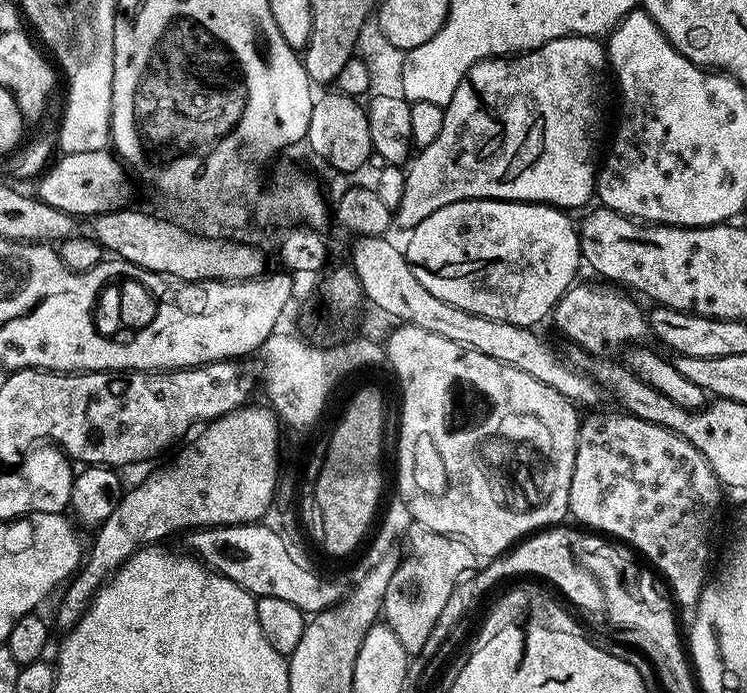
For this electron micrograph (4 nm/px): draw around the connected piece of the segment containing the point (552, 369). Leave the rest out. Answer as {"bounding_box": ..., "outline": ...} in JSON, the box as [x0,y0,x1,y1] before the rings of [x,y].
{"bounding_box":[350,236,602,410],"outline":[[[361,236],[355,241],[352,248],[352,261],[350,267],[355,272],[363,299],[368,300],[380,312],[393,316],[396,322],[413,324],[422,330],[430,330],[430,334],[438,334],[441,338],[450,338],[450,342],[458,342],[458,346],[466,346],[470,350],[478,350],[478,354],[486,354],[486,358],[494,358],[506,366],[514,366],[514,370],[522,370],[522,374],[530,374],[530,378],[538,378],[538,382],[546,382],[550,390],[558,390],[573,404],[584,410],[592,410],[597,407],[602,388],[591,375],[579,372],[571,368],[550,345],[546,344],[542,337],[532,328],[514,326],[514,322],[498,322],[498,318],[486,318],[482,314],[470,314],[470,310],[462,310],[458,306],[450,306],[450,302],[442,302],[442,298],[430,294],[422,282],[418,282],[416,269],[408,263],[408,257],[400,252],[384,236]]]}

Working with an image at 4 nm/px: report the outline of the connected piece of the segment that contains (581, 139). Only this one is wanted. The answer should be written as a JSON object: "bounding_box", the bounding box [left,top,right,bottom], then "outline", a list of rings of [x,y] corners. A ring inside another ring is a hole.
{"bounding_box":[394,36,609,230],"outline":[[[563,36],[557,40],[548,40],[532,51],[513,55],[511,58],[489,58],[479,60],[473,68],[458,82],[458,90],[450,98],[444,108],[442,130],[438,130],[438,138],[430,142],[430,146],[419,149],[411,157],[404,174],[404,193],[400,203],[394,209],[395,227],[411,230],[419,226],[434,210],[442,210],[442,206],[450,206],[459,200],[519,200],[551,204],[553,208],[573,210],[580,208],[589,199],[593,199],[596,190],[596,174],[598,171],[598,152],[596,156],[596,139],[600,136],[600,88],[604,84],[604,72],[609,71],[608,54],[605,45],[599,39],[590,36]]]}

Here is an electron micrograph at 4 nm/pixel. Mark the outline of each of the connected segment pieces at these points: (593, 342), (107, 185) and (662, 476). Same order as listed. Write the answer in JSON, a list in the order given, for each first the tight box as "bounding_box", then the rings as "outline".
[{"bounding_box":[551,282,650,356],"outline":[[[604,282],[580,283],[573,283],[552,310],[551,323],[556,323],[556,328],[562,335],[569,336],[578,347],[585,348],[596,356],[610,351],[611,348],[620,348],[623,344],[635,345],[640,342],[635,340],[649,335],[650,329],[645,309],[640,309],[631,300],[633,297],[627,291],[609,286]]]},{"bounding_box":[35,151,132,218],"outline":[[[111,151],[103,152],[65,152],[35,181],[35,195],[46,206],[54,206],[54,210],[65,212],[77,218],[91,218],[103,212],[116,212],[129,203],[128,195],[132,188],[128,185],[129,173],[125,165]]]},{"bounding_box":[568,410,726,610],"outline":[[[592,410],[583,417],[580,426],[580,437],[576,443],[576,457],[574,458],[574,474],[570,478],[570,498],[568,499],[568,511],[571,519],[577,525],[583,526],[588,530],[595,530],[608,538],[615,538],[625,545],[631,546],[637,553],[640,552],[668,579],[668,584],[672,587],[672,592],[676,595],[676,600],[682,607],[688,610],[695,609],[696,603],[700,601],[700,595],[704,589],[706,581],[709,579],[708,559],[712,556],[712,527],[716,524],[716,515],[720,512],[720,499],[726,495],[720,479],[710,470],[710,462],[686,438],[682,438],[671,428],[663,428],[660,424],[646,422],[642,418],[631,414],[625,414],[623,411],[600,412],[601,410]]]}]

